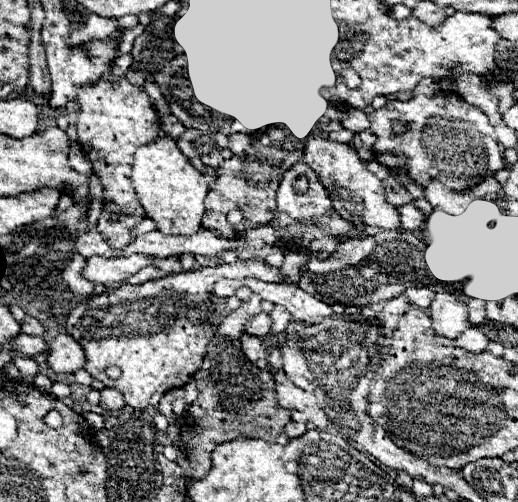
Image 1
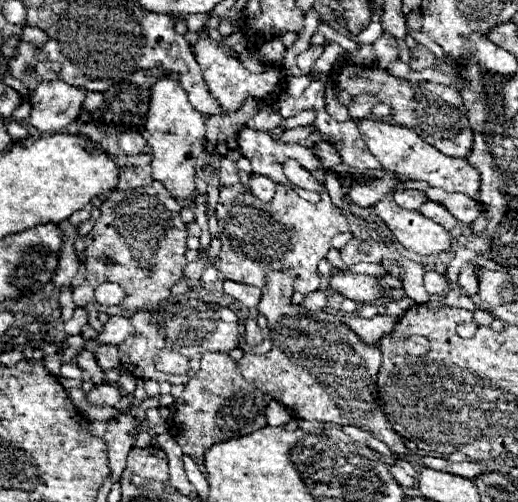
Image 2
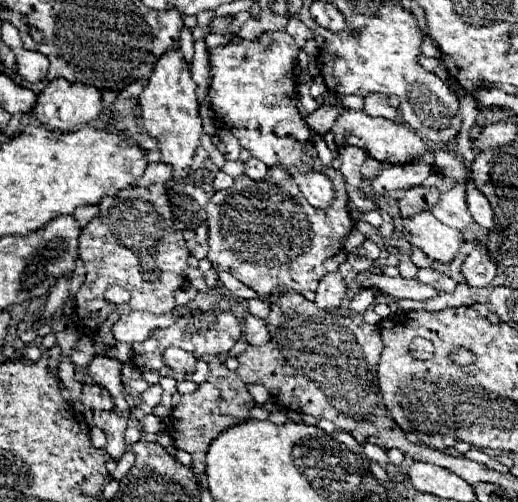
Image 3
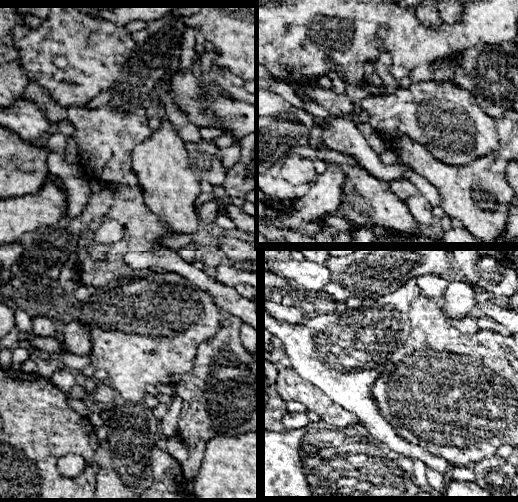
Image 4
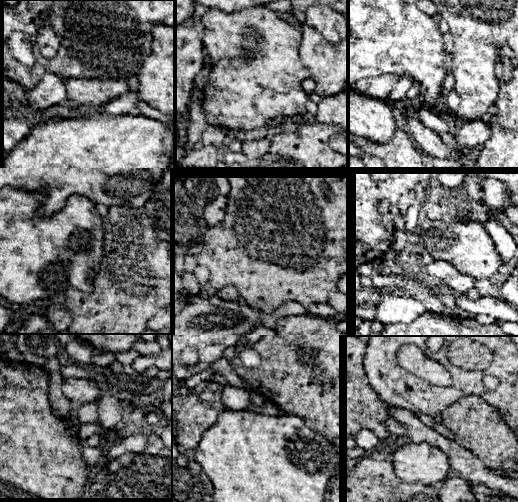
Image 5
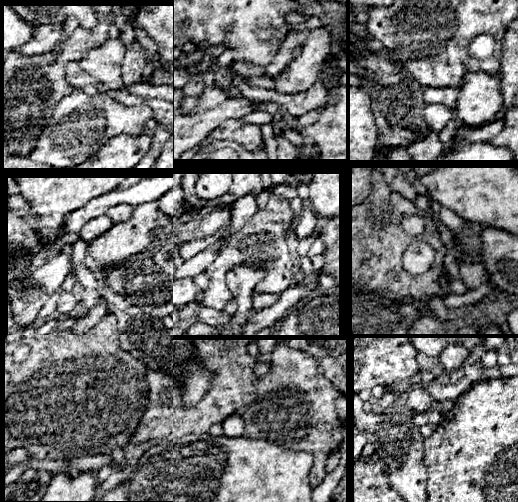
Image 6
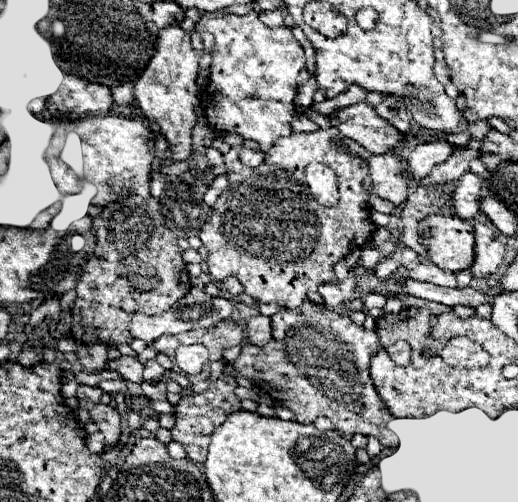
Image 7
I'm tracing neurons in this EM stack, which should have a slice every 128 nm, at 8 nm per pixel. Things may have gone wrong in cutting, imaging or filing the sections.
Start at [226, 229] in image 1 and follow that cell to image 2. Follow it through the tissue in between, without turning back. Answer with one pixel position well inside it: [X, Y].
[322, 371]

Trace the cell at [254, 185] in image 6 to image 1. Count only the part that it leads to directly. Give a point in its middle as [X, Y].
[316, 206]

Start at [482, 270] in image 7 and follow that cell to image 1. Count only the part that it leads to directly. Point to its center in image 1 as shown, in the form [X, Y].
[450, 317]

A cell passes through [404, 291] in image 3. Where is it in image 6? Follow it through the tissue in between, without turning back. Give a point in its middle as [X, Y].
[178, 292]

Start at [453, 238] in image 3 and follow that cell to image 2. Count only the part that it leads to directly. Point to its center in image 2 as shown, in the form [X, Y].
[417, 234]

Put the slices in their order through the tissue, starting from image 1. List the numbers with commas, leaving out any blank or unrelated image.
1, 4, 6, 2, 3, 7, 5

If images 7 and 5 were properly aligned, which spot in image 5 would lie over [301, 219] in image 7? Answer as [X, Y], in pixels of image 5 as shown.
[303, 229]

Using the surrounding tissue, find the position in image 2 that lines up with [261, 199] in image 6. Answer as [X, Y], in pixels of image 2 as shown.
[249, 193]

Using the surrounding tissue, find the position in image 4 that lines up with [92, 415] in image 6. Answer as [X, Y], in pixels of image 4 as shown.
[436, 409]

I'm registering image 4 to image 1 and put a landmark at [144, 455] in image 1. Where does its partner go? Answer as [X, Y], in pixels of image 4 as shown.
[140, 450]

